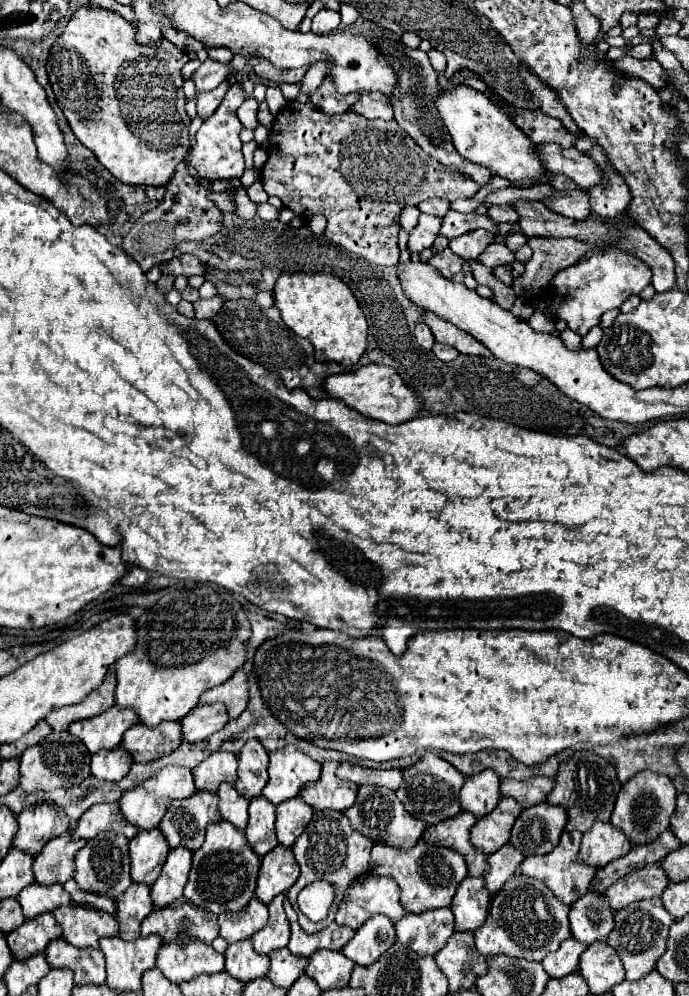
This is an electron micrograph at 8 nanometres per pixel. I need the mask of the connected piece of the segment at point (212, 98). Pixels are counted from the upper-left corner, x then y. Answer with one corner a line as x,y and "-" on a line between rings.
224,81
214,91
204,91
204,93
198,95
198,115
202,119
210,117
218,109
218,105
220,105
224,93
228,91
228,87
230,87
230,81

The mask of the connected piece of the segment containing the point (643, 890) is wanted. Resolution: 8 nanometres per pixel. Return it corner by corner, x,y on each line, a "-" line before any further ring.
654,863
654,865
634,869
630,875
618,879
614,885
606,889
604,895
610,901
610,907
618,911
634,901
662,895
666,885
668,885
666,871
662,869
660,863

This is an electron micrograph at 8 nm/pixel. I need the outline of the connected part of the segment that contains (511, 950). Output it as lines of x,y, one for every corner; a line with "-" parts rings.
516,873
504,883
502,891
492,897
486,923
474,933
476,949
484,957
504,953
508,957
540,961
564,939
572,937
568,911
570,907
558,901
558,897
554,897
554,893
542,881

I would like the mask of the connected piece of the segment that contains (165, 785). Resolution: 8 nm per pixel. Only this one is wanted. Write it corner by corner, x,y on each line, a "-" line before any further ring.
170,765
170,767
160,769
152,779
144,781
142,785
126,791
120,797
118,805
120,805
120,811
122,811
122,815
124,815
124,819
128,823
132,823
138,829
154,829
162,821
162,815
166,813
168,805
174,799
186,799
194,791
196,791
196,787
194,787
194,779
192,779
190,769
188,767
174,767
174,765

